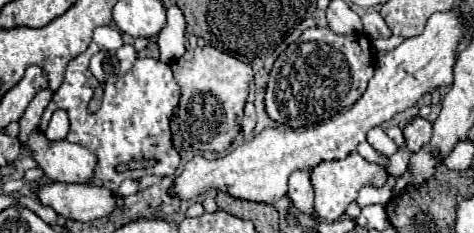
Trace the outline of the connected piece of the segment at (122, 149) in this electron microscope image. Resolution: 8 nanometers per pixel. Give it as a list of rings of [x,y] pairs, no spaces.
[[[115,26],[97,28],[91,40],[91,46],[67,64],[63,84],[53,94],[39,124],[39,130],[45,132],[51,114],[57,108],[67,110],[71,120],[71,130],[67,134],[67,140],[81,144],[93,154],[97,154],[99,164],[97,164],[93,184],[105,186],[113,192],[117,192],[119,184],[125,178],[143,178],[149,174],[171,176],[175,174],[179,166],[179,154],[173,148],[169,122],[181,92],[167,64],[155,58],[139,58],[135,62],[135,68],[131,68],[119,82],[103,86],[101,110],[97,110],[95,114],[87,112],[91,94],[97,88],[97,80],[89,72],[89,58],[99,50],[113,50],[113,48],[119,48],[121,44],[123,44],[121,32]]]

